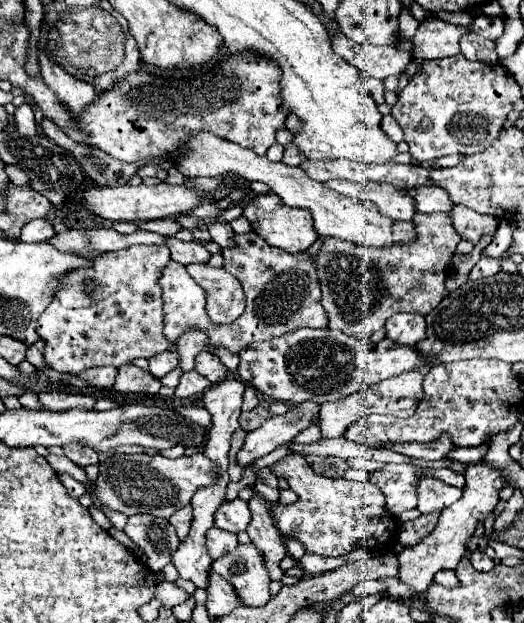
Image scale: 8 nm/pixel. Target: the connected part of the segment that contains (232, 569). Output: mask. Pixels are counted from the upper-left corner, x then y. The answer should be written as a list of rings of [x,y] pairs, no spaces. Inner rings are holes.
[[[238,543],[234,551],[212,561],[212,571],[232,583],[236,593],[240,593],[242,603],[248,607],[262,607],[270,599],[266,559],[252,543]]]

